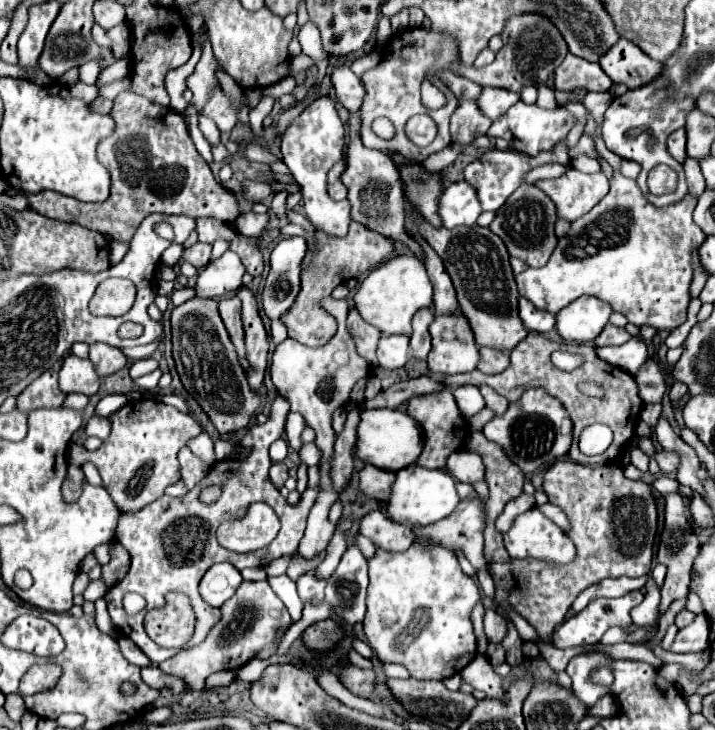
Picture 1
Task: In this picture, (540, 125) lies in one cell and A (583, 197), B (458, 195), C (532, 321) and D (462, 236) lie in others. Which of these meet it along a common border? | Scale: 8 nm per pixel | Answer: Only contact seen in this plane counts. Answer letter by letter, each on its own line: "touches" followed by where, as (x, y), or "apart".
A: apart
B: apart
C: apart
D: apart

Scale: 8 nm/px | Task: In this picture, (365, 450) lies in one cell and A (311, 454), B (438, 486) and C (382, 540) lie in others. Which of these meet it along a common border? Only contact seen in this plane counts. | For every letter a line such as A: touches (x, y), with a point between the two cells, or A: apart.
A: apart
B: touches (405, 467)
C: apart

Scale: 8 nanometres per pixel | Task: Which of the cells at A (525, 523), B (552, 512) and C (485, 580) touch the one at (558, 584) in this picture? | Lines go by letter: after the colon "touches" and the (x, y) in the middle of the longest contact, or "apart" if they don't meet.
A: touches (546, 560)
B: touches (562, 513)
C: touches (493, 581)

